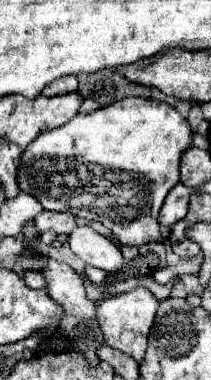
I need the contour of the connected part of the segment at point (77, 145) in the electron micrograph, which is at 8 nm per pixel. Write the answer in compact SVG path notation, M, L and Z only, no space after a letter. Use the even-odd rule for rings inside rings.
M129 97L129 99L121 99L117 103L111 103L103 109L97 109L93 113L87 113L87 115L75 115L69 123L61 125L61 127L55 127L55 129L49 129L45 133L41 133L23 153L21 153L21 167L17 169L17 181L19 181L19 187L21 191L25 193L31 193L33 197L37 197L37 201L49 209L49 211L69 211L77 217L83 217L83 219L89 219L89 221L99 221L103 225L107 225L107 229L115 235L115 239L123 245L131 245L131 247L141 247L145 243L151 243L151 241L161 241L161 235L159 235L159 223L157 223L157 215L159 215L159 209L169 193L169 189L173 189L177 183L179 183L179 161L181 161L181 155L183 151L191 147L191 127L189 123L185 121L185 117L181 113L177 113L171 105L163 103L163 101L151 101L151 99L141 99L141 97Z

